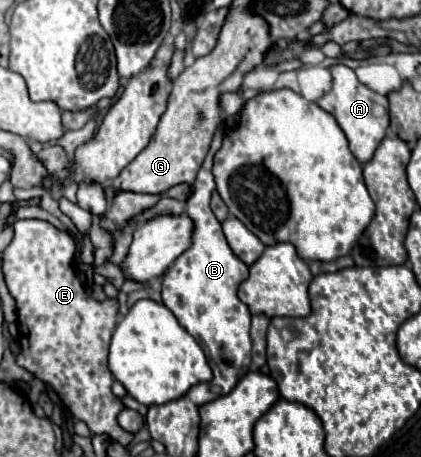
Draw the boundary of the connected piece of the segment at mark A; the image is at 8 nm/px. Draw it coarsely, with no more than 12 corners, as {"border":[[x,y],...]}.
{"border":[[346,65],[318,105],[366,165],[386,137],[388,99]]}

